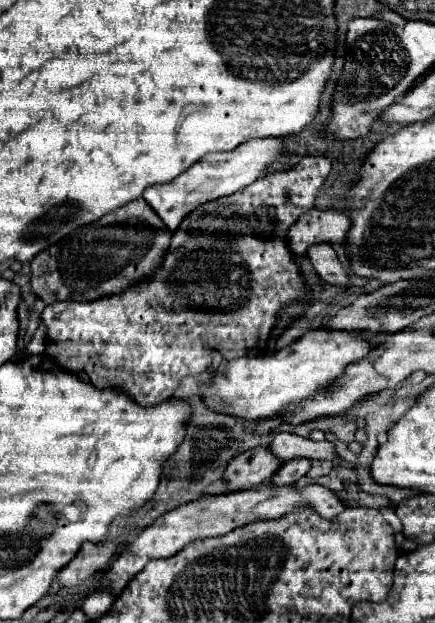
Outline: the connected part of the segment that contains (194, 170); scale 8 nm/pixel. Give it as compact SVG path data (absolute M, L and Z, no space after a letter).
M281 138L247 140L231 152L203 156L203 160L199 160L195 166L191 166L187 172L183 172L183 176L177 176L175 180L167 182L167 184L153 184L151 188L147 188L147 192L143 192L143 198L147 200L147 204L151 204L155 214L167 224L167 228L171 232L175 232L175 228L179 228L181 220L189 212L193 212L197 206L211 202L215 198L221 198L221 196L235 194L237 190L241 190L241 188L253 184L257 178L261 178L269 164L283 158L281 148L283 148Z

